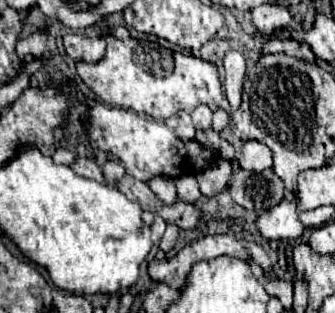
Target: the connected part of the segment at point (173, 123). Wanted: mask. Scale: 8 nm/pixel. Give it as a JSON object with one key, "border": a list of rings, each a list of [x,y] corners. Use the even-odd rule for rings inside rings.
{"border":[[[180,111],[180,113],[172,115],[172,117],[168,117],[166,125],[172,127],[180,139],[194,139],[196,129],[194,129],[192,119],[190,119],[190,115],[186,111]]]}

